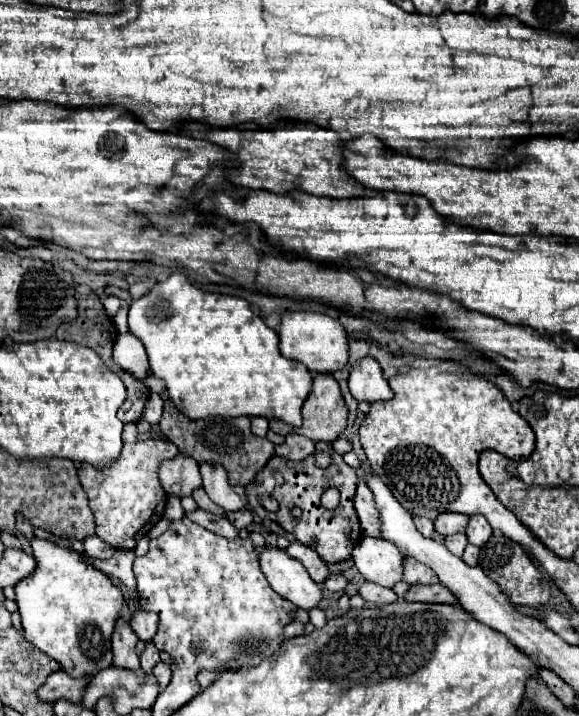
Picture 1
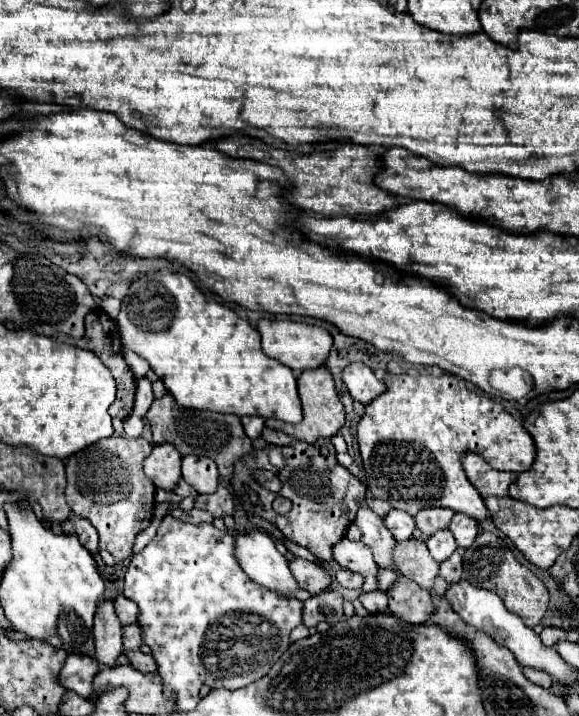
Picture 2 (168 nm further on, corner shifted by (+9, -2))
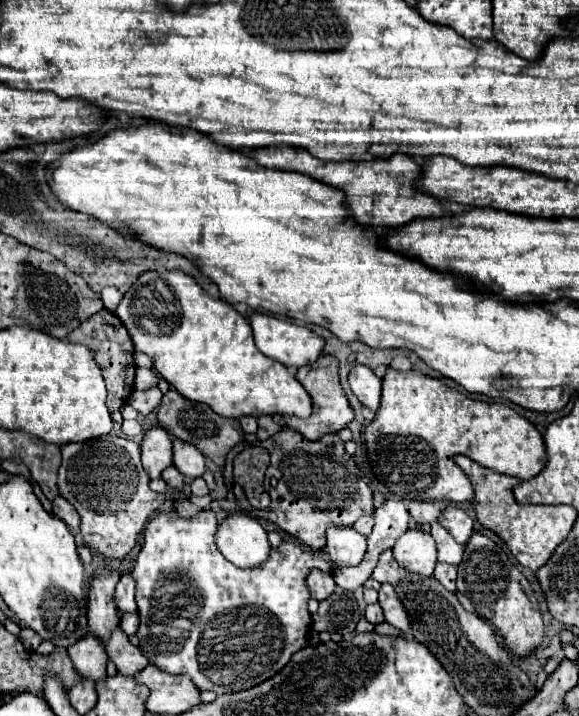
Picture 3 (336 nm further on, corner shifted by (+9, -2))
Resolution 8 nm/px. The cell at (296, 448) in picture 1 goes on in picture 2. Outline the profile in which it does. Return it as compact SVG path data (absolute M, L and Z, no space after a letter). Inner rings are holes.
M268 427L262 431L262 437L264 437L268 443L280 445L280 447L290 445L290 441L292 441L290 435L286 435L286 433L282 433L282 431L272 431L272 429L268 429Z

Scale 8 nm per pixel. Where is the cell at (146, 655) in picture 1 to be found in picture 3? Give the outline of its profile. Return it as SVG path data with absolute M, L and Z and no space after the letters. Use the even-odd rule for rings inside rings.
M124 613L120 619L120 629L130 637L138 631L138 615L136 613Z

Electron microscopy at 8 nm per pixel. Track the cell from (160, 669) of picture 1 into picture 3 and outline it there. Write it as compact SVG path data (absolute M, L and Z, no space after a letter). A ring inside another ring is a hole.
M116 629L106 645L106 651L108 651L108 657L114 661L114 665L118 667L120 675L134 675L138 671L142 671L146 665L148 665L148 659L144 657L144 653L134 647L128 637Z

